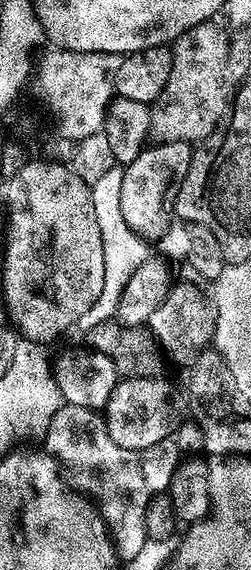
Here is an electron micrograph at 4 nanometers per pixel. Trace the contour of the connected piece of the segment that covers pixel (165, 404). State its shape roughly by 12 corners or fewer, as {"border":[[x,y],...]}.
{"border":[[167,378],[125,379],[102,408],[122,449],[150,449],[176,428]]}

